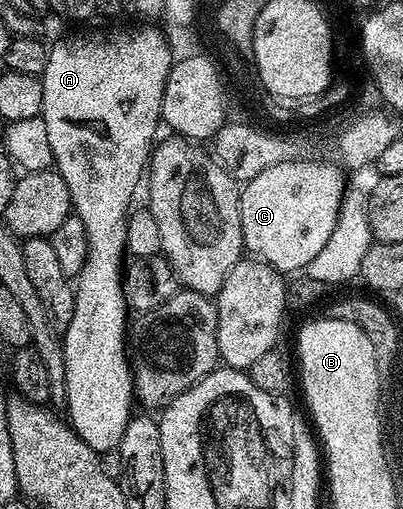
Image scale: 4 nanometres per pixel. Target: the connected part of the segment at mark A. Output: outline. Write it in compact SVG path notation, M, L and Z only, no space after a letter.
M152 25L136 26L140 27L132 27L129 31L96 31L77 39L58 40L51 44L42 76L42 118L46 121L46 134L50 136L52 162L70 189L75 218L82 221L88 242L84 264L78 272L80 287L78 283L75 288L74 313L70 325L62 333L68 390L66 419L82 441L99 453L119 448L126 425L134 414L130 355L124 352L124 330L130 316L126 298L126 225L133 206L132 194L139 183L141 186L154 150L156 126L159 128L162 123L162 93L174 62L174 54L162 32L155 31Z

